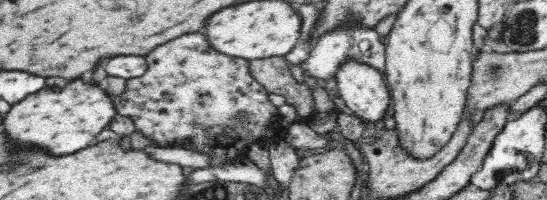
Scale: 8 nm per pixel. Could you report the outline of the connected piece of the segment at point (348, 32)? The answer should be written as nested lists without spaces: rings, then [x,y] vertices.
[[[350,22],[350,24],[342,24],[330,32],[324,32],[322,36],[317,36],[309,57],[301,62],[303,72],[316,78],[316,80],[330,80],[335,78],[338,68],[342,62],[346,60],[355,60],[362,64],[367,64],[378,69],[380,72],[385,72],[385,47],[384,43],[380,42],[380,36],[374,28],[364,28]]]

